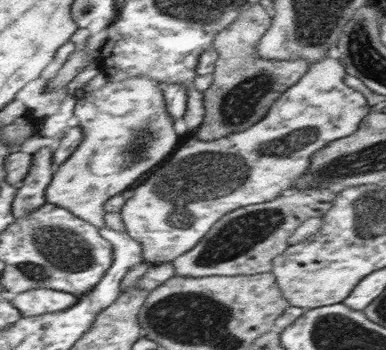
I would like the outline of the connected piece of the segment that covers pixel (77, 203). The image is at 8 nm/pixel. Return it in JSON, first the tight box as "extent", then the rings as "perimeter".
{"extent":[47,77,184,228],"perimeter":[[[149,77],[111,81],[97,92],[78,97],[76,115],[86,138],[72,158],[56,168],[47,198],[49,203],[71,209],[102,228],[107,226],[106,208],[111,199],[127,192],[134,182],[172,156],[184,138],[174,128],[165,86]]]}

